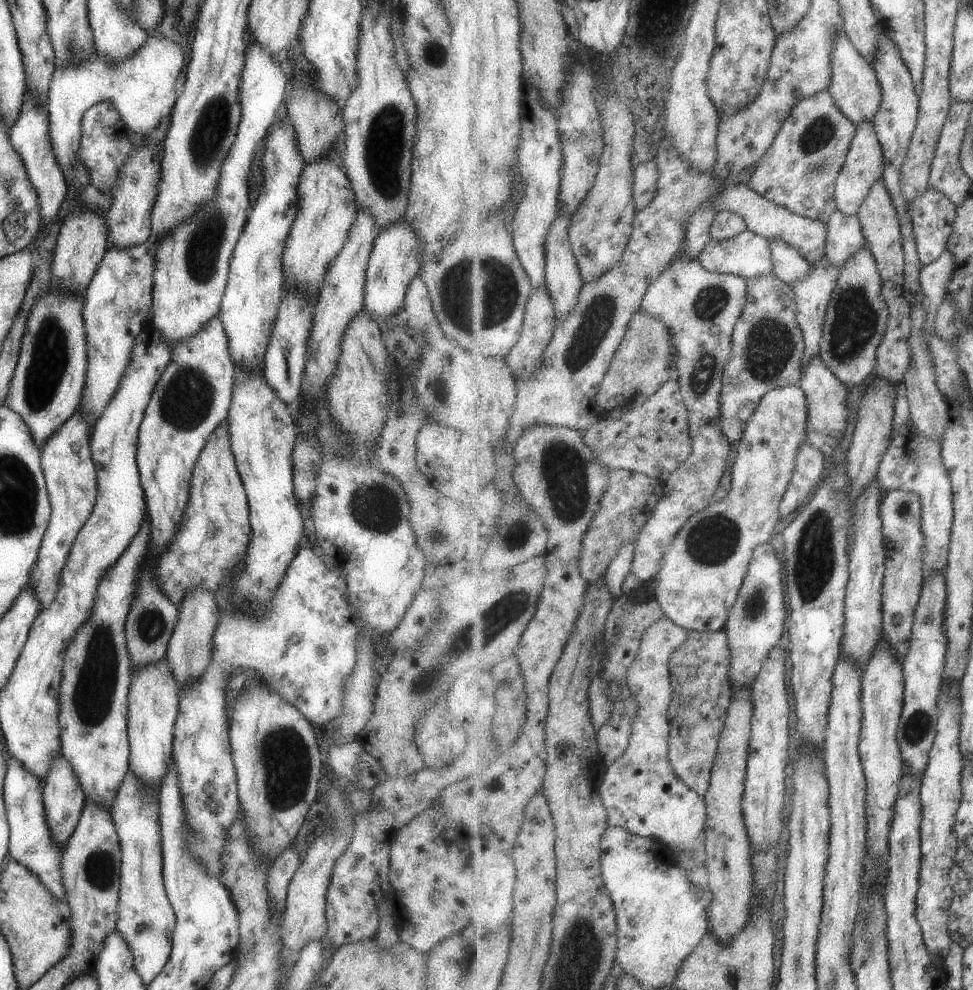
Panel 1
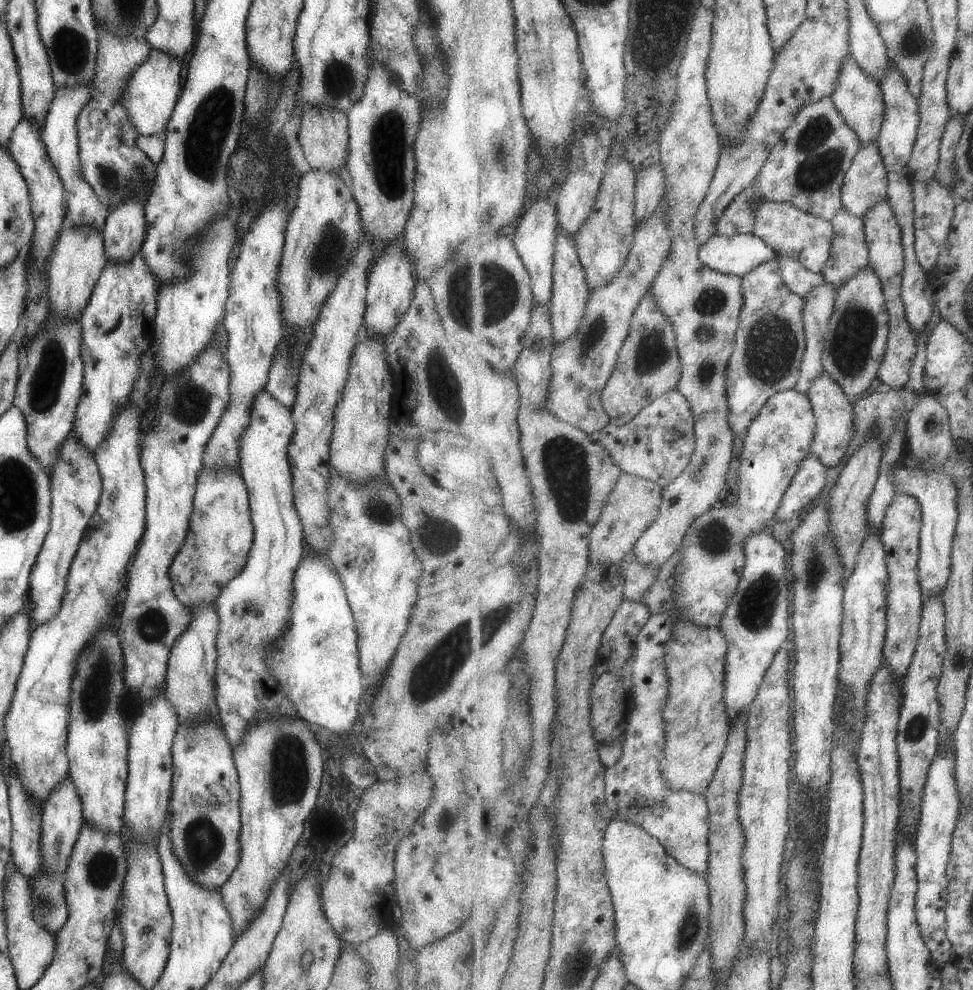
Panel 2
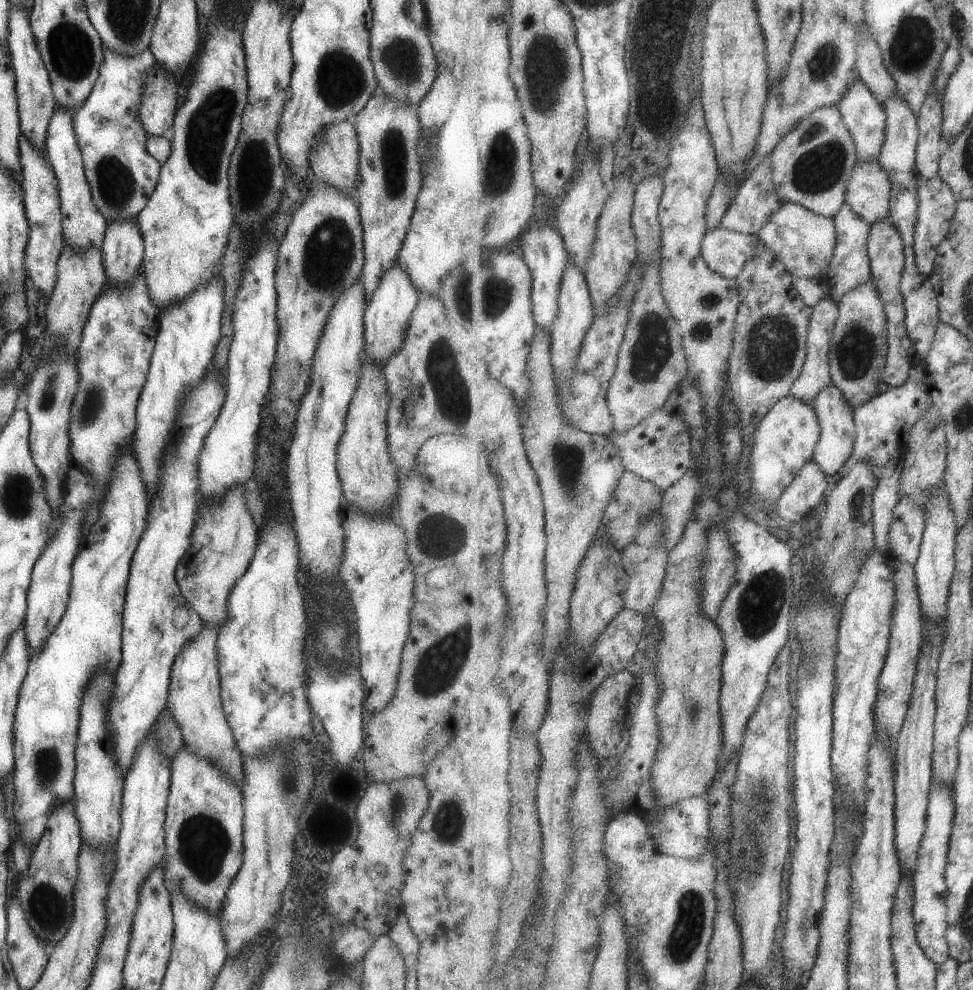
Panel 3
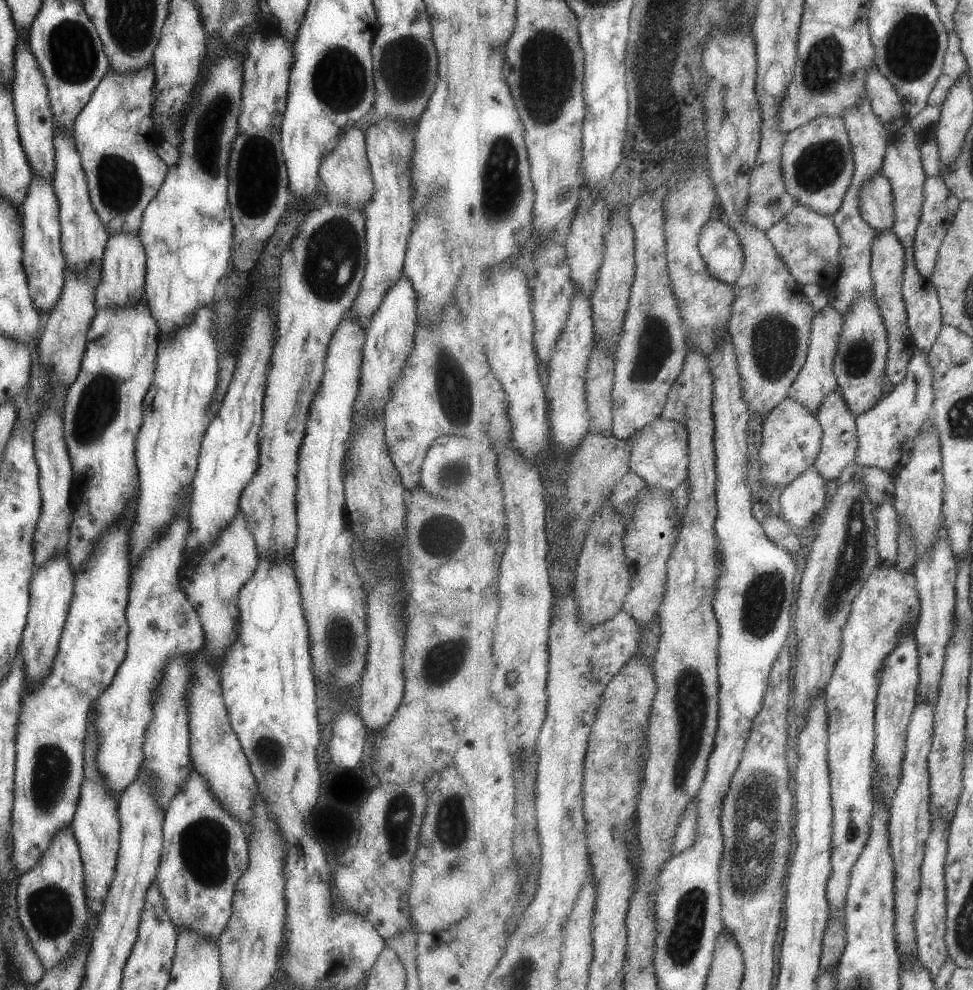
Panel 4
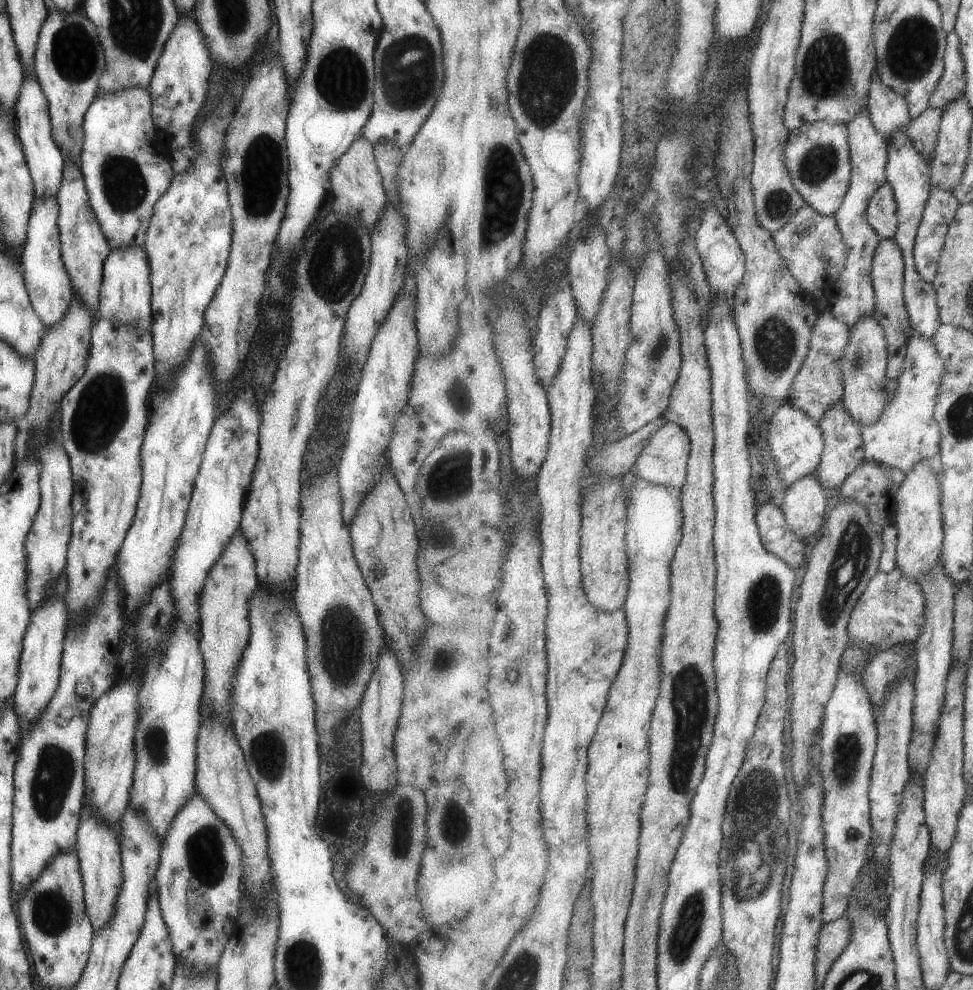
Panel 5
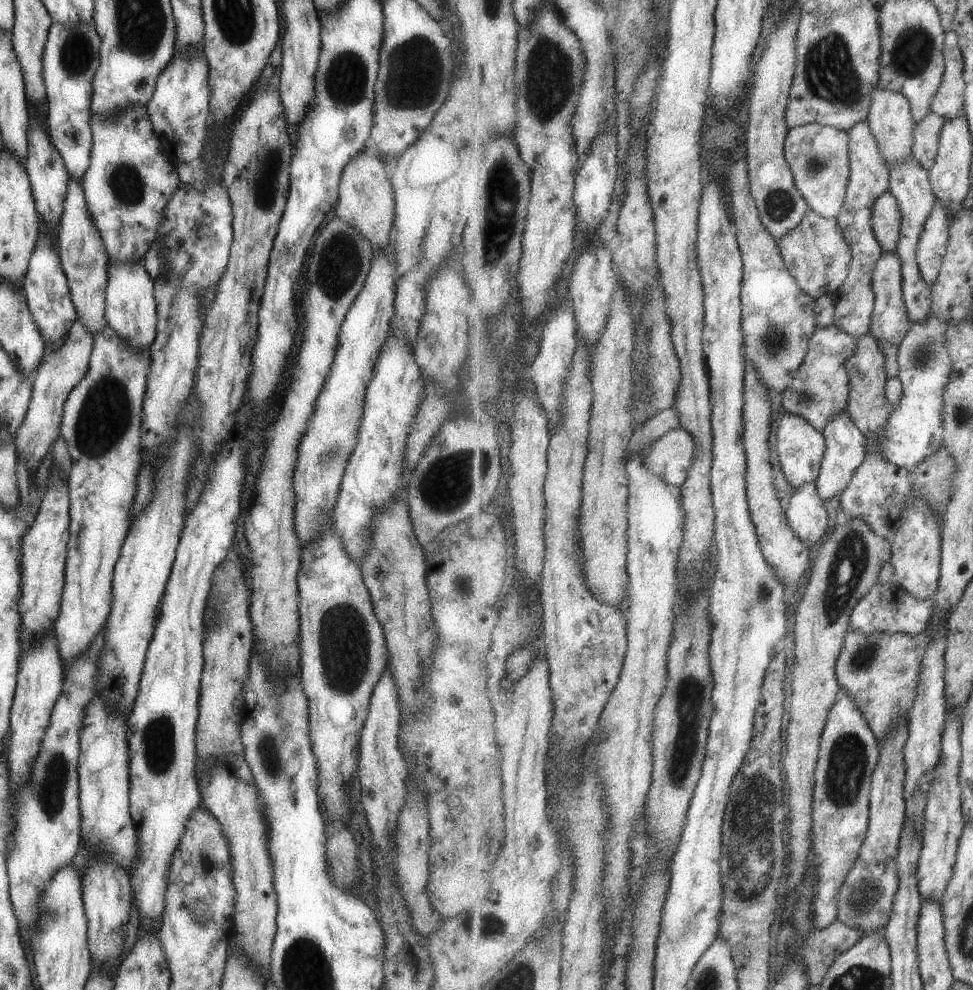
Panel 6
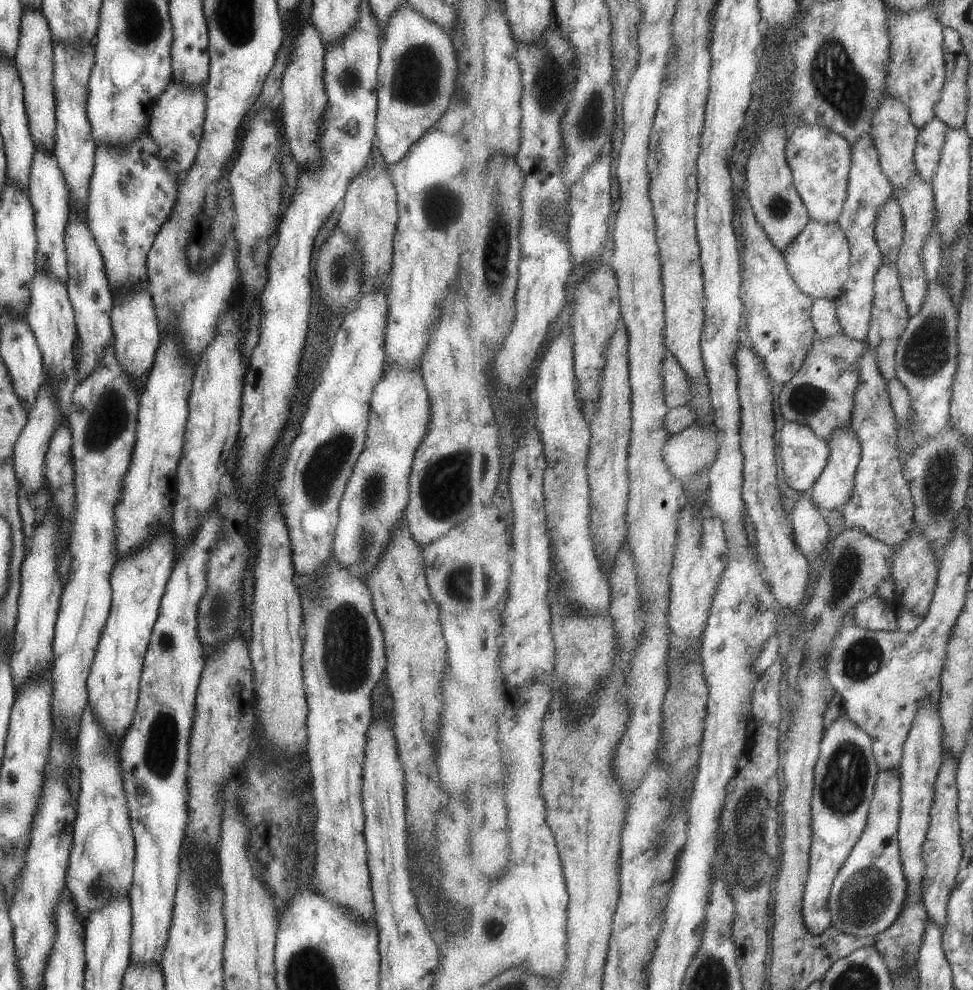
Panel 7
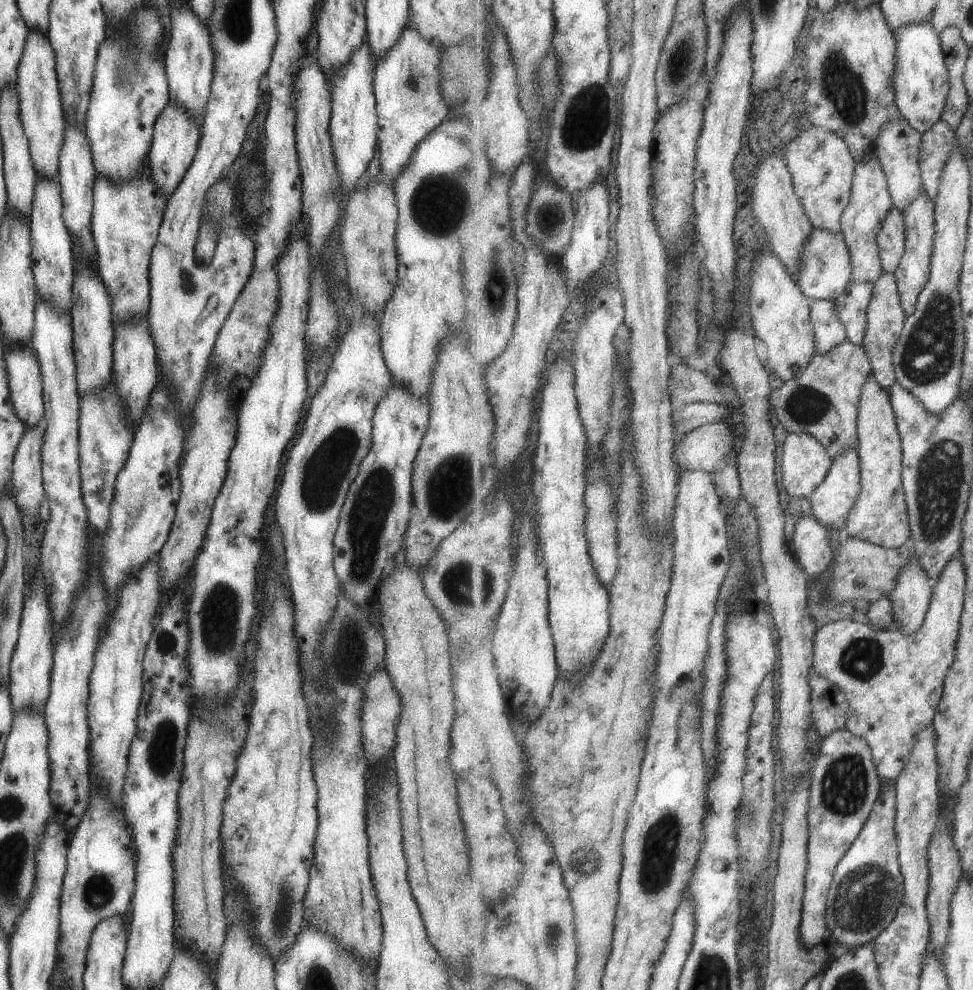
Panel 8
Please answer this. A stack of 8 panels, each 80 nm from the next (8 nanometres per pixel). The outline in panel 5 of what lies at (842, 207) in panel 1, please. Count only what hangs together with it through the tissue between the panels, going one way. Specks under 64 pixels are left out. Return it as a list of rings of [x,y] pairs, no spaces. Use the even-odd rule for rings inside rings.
[[[889,183],[874,194],[867,209],[867,216],[871,226],[879,233],[880,237],[894,240],[899,228],[898,200]]]

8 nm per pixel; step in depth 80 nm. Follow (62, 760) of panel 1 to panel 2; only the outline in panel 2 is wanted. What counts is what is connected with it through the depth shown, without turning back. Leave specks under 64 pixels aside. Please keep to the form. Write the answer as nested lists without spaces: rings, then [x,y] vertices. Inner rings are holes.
[[[64,779],[51,791],[47,800],[42,804],[40,815],[38,849],[42,856],[42,873],[28,878],[28,891],[32,917],[38,921],[39,926],[55,935],[68,917],[63,890],[64,872],[71,849],[77,840],[81,825],[84,823],[81,803],[71,779]]]

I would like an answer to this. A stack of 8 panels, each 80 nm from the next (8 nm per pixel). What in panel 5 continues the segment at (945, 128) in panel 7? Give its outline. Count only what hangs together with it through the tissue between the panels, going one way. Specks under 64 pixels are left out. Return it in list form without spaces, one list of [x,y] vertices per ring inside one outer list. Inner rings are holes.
[[[930,107],[921,116],[913,119],[907,128],[908,135],[914,142],[915,148],[930,163],[938,146],[938,134],[942,127],[944,111]]]

